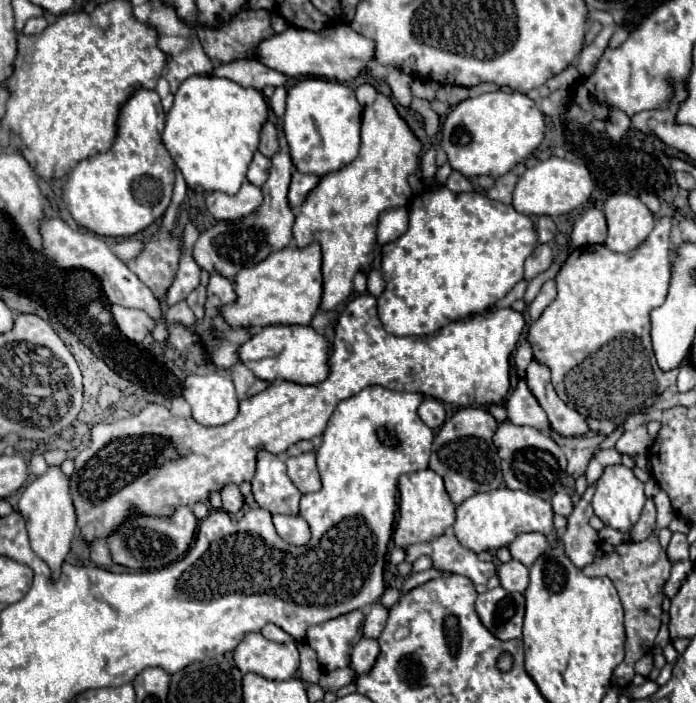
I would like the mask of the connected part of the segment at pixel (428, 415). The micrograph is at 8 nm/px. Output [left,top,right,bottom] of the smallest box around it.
[418,399,446,429]

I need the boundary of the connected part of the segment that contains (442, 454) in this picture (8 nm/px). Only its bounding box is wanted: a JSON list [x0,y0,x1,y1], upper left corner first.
[430,407,502,505]

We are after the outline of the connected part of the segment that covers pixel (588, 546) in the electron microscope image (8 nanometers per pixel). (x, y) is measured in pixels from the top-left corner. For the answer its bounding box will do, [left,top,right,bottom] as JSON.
[560,485,600,569]

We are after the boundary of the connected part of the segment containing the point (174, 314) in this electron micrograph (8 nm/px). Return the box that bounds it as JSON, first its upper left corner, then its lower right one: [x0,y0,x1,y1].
[166,301,196,327]

